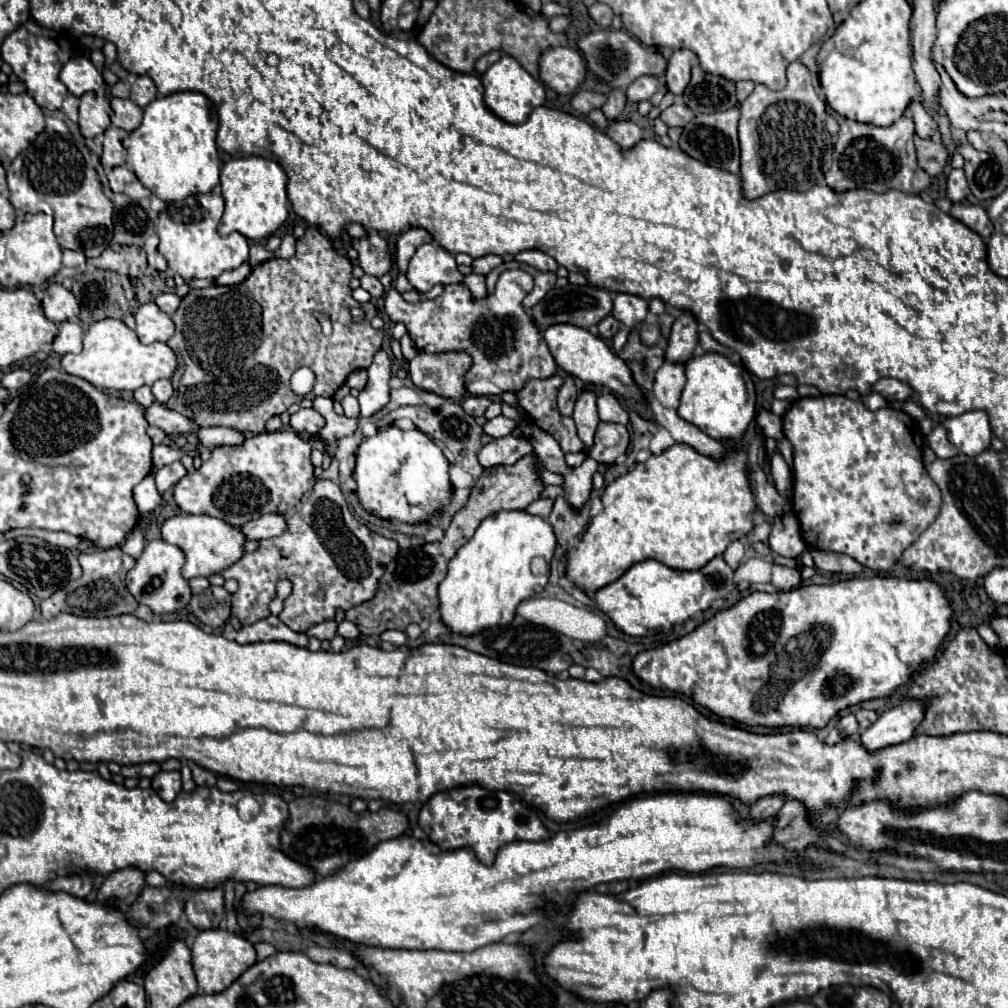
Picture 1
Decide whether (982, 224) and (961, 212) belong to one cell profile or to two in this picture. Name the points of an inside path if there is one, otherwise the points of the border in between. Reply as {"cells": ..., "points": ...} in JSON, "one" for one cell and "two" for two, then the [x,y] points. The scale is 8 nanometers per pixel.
{"cells":"one","points":[[982,214]]}

